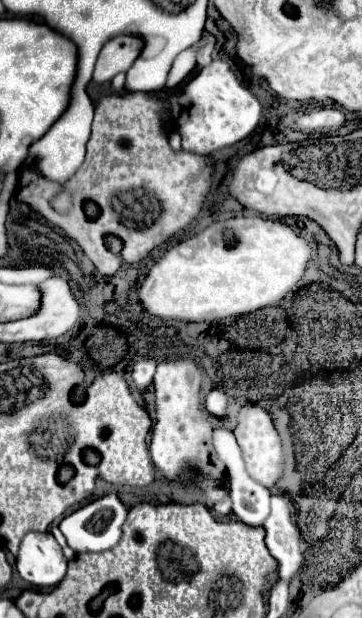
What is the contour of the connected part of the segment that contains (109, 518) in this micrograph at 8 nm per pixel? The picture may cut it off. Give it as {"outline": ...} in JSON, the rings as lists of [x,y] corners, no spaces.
{"outline":[[[109,493],[81,509],[77,509],[75,513],[67,515],[61,523],[59,529],[67,539],[67,545],[75,551],[75,553],[95,553],[95,551],[107,551],[111,547],[117,545],[117,541],[121,539],[121,525],[127,517],[127,509],[125,505],[119,501],[117,493]]]}

